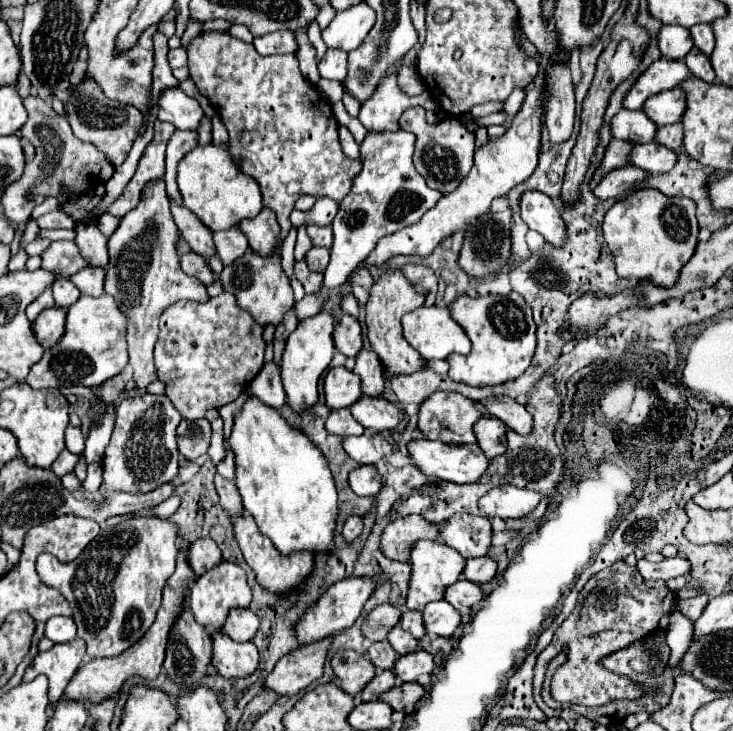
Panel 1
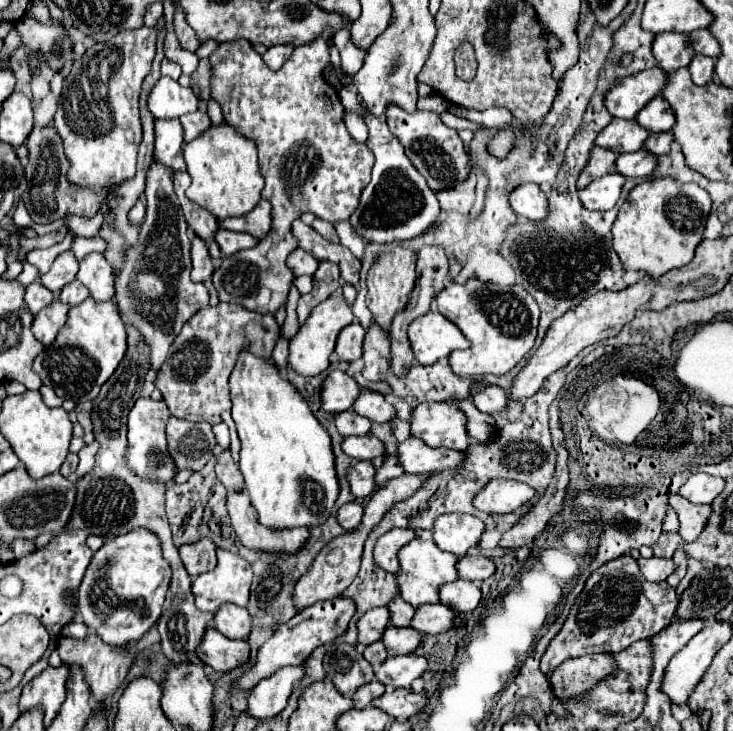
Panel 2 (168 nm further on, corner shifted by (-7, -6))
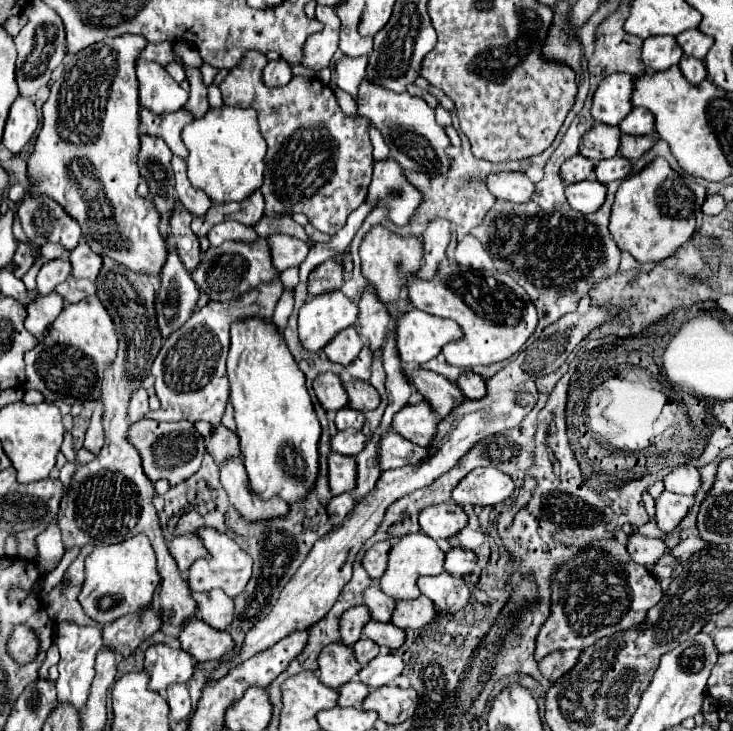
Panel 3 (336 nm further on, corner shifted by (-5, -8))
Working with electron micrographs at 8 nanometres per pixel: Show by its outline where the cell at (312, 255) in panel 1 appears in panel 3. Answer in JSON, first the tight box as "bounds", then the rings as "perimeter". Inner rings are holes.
{"bounds":[308,260,342,298],"perimeter":[[[328,260],[320,266],[316,266],[310,276],[308,276],[308,298],[314,298],[318,294],[324,294],[324,292],[332,292],[332,290],[338,290],[342,286],[342,264],[334,262],[334,260]]]}

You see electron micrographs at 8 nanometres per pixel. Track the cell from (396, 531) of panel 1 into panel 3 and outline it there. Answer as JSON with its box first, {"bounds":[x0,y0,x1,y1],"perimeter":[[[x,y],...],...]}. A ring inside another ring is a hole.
{"bounds":[362,542,390,580],"perimeter":[[[376,542],[366,554],[362,556],[362,566],[372,580],[378,580],[386,570],[386,560],[390,552],[390,542]]]}

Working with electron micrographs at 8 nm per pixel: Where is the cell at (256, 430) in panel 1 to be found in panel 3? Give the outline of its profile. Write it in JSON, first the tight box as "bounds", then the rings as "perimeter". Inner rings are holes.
{"bounds":[226,318,320,504],"perimeter":[[[246,318],[230,326],[230,352],[226,358],[226,372],[230,380],[230,400],[234,404],[236,434],[240,438],[240,450],[252,490],[262,498],[280,496],[288,504],[302,500],[314,488],[318,474],[320,422],[314,414],[304,384],[304,372],[298,368],[284,338],[272,322],[262,322],[262,318]]]}

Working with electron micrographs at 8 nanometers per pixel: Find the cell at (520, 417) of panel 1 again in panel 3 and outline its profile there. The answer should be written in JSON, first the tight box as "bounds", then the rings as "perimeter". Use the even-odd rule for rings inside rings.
{"bounds":[456,370,486,400],"perimeter":[[[472,370],[462,372],[462,374],[458,376],[458,380],[456,380],[456,386],[458,386],[460,392],[462,392],[466,398],[470,398],[470,400],[480,400],[480,398],[484,398],[484,394],[486,394],[486,382],[484,382],[484,378],[482,378],[480,374],[472,372]]]}

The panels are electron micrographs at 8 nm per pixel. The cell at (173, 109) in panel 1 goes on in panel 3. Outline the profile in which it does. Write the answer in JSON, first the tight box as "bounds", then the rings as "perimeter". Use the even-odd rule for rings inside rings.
{"bounds":[136,56,188,114],"perimeter":[[[140,56],[136,60],[136,76],[140,82],[140,104],[150,108],[154,114],[176,112],[186,104],[188,92],[182,90],[158,62]]]}

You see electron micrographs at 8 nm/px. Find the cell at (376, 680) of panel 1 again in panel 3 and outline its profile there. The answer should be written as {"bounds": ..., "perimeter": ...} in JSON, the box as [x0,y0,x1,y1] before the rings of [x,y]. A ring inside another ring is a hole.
{"bounds":[338,680,368,706],"perimeter":[[[350,680],[338,690],[338,694],[340,694],[338,696],[340,706],[358,706],[368,696],[368,686],[358,680]]]}

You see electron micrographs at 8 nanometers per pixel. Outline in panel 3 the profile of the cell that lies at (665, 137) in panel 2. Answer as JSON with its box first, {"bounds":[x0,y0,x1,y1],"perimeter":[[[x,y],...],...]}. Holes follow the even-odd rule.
{"bounds":[618,134,654,162],"perimeter":[[[622,134],[618,152],[624,158],[628,158],[630,162],[636,162],[648,148],[652,148],[652,144],[654,144],[652,136],[628,136],[628,134]]]}

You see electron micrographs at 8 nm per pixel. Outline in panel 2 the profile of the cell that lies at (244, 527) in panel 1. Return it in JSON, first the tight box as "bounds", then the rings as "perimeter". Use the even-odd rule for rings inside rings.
{"bounds":[228,492,310,554],"perimeter":[[[246,492],[228,494],[228,512],[234,532],[238,534],[240,542],[250,550],[266,554],[296,554],[296,550],[300,550],[300,546],[308,542],[310,530],[306,528],[272,532],[262,526]]]}

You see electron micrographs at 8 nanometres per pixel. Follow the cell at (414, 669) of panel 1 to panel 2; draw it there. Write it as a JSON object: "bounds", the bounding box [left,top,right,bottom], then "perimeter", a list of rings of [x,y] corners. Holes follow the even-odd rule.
{"bounds":[376,654,428,688],"perimeter":[[[408,654],[408,656],[390,656],[388,662],[378,666],[376,678],[388,688],[410,688],[416,678],[420,678],[428,670],[428,662],[422,656]]]}

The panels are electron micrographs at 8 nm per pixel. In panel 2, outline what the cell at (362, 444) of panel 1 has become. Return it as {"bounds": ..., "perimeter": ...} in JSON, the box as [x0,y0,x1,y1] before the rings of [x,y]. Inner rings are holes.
{"bounds":[342,434,384,462],"perimeter":[[[366,434],[366,436],[348,436],[344,442],[342,442],[342,450],[344,454],[348,454],[350,458],[362,462],[362,460],[368,460],[372,462],[372,458],[380,458],[380,454],[384,454],[384,444],[372,436],[372,434]]]}

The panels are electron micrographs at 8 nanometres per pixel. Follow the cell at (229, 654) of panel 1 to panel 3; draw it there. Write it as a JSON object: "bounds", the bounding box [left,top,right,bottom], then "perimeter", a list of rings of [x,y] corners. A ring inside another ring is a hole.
{"bounds":[178,616,234,662],"perimeter":[[[192,616],[182,628],[178,636],[182,650],[192,654],[198,662],[220,660],[224,654],[232,652],[234,642],[228,632],[210,628],[206,622]]]}

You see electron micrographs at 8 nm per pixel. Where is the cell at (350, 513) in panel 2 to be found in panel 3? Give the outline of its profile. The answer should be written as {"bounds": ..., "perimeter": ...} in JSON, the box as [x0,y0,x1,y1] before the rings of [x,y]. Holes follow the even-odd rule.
{"bounds":[326,492,354,526],"perimeter":[[[344,492],[344,494],[340,494],[340,496],[334,496],[334,498],[330,498],[330,502],[326,504],[330,522],[332,522],[334,526],[338,526],[352,508],[354,508],[354,498],[352,498],[350,492]]]}

